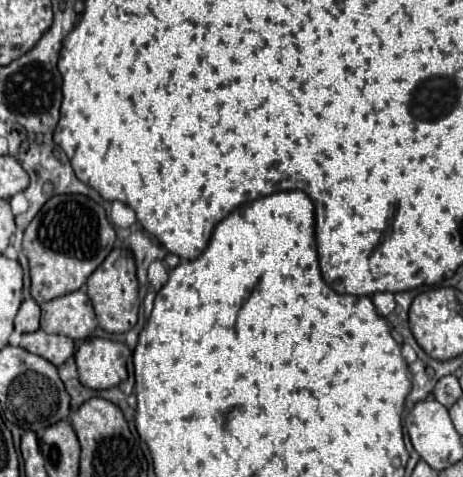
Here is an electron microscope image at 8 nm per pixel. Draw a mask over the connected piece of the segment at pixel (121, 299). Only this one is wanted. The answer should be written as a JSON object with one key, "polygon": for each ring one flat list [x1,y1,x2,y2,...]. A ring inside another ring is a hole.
{"polygon":[[114,248,108,258,98,266,98,270,88,278,86,292,92,300,92,306,98,316,100,328,106,332,118,334,118,332,128,332,136,320,138,320,138,282,136,282,136,268,134,268,134,258,128,250,124,248]]}

